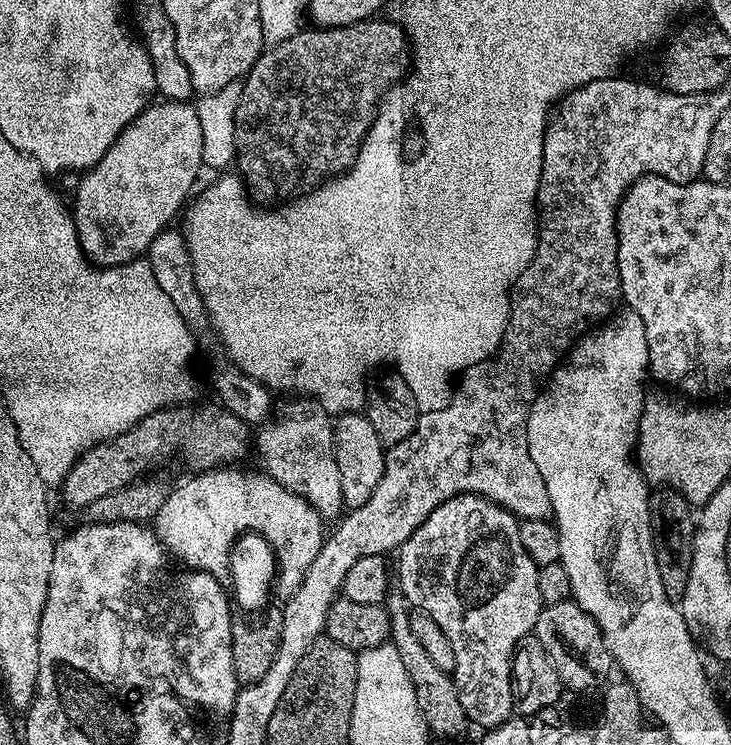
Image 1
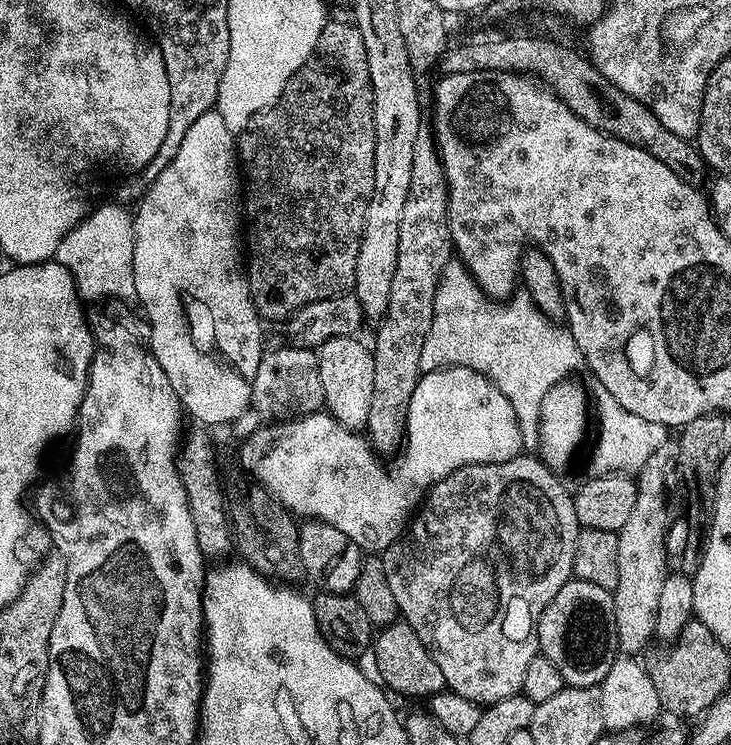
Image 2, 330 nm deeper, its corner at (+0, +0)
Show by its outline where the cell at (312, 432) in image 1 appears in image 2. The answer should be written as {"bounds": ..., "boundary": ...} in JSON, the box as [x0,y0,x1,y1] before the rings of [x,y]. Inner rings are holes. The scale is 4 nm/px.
{"bounds":[251,344,325,422],"boundary":[[[284,344],[281,348],[269,347],[253,379],[251,407],[257,408],[268,422],[303,418],[325,407],[319,355],[311,347],[292,344]]]}

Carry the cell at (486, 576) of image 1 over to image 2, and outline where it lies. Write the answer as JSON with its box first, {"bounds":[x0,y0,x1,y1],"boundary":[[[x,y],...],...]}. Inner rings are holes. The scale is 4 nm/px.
{"bounds":[404,454,582,706],"boundary":[[[521,454],[506,462],[466,465],[462,469],[454,470],[429,489],[406,532],[408,545],[404,548],[404,556],[408,559],[408,600],[424,611],[424,620],[428,623],[427,635],[444,675],[444,683],[451,691],[461,692],[469,700],[475,700],[484,706],[515,696],[523,689],[526,666],[530,666],[530,658],[538,654],[536,627],[540,616],[554,598],[554,594],[558,594],[558,590],[562,590],[562,586],[574,576],[574,558],[582,525],[575,513],[573,493],[570,490],[568,493],[567,486],[556,477],[559,475],[553,469],[535,455],[532,456]]]}

